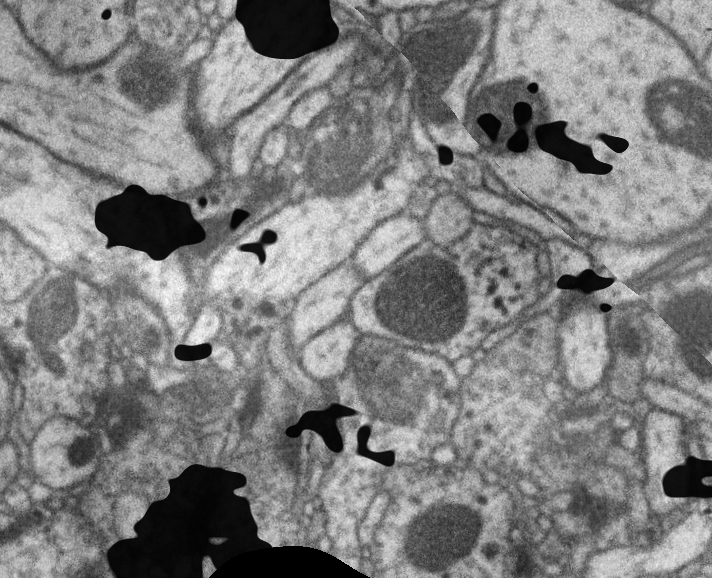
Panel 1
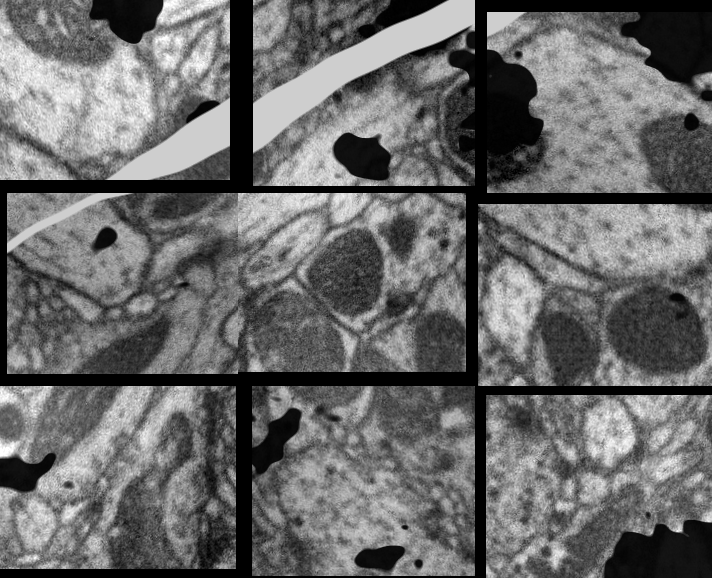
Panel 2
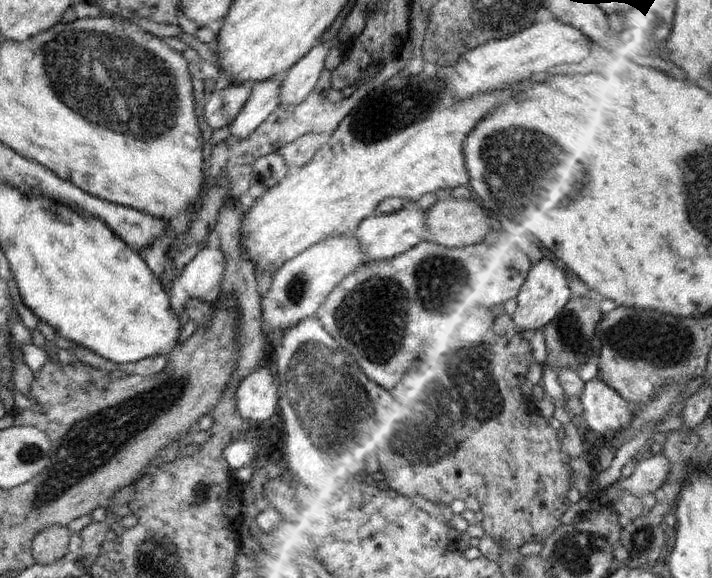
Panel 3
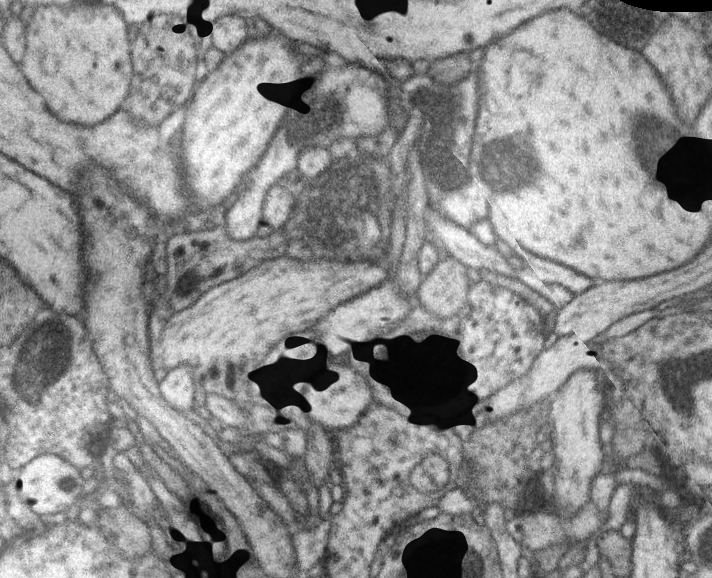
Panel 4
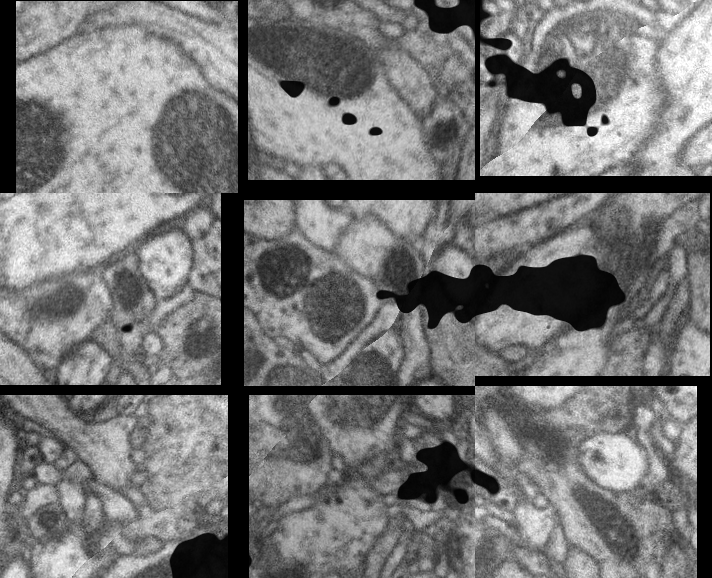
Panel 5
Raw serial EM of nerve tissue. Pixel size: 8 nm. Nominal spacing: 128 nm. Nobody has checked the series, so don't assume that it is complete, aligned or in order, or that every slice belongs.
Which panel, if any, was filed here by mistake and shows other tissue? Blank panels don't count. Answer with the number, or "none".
none

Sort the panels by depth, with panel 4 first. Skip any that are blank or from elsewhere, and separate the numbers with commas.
4, 1, 2, 3, 5

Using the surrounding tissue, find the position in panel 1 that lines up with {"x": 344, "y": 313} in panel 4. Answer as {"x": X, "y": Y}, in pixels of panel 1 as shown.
{"x": 339, "y": 262}

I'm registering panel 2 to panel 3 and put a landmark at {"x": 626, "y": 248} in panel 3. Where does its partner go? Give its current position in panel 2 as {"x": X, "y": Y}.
{"x": 601, "y": 218}

